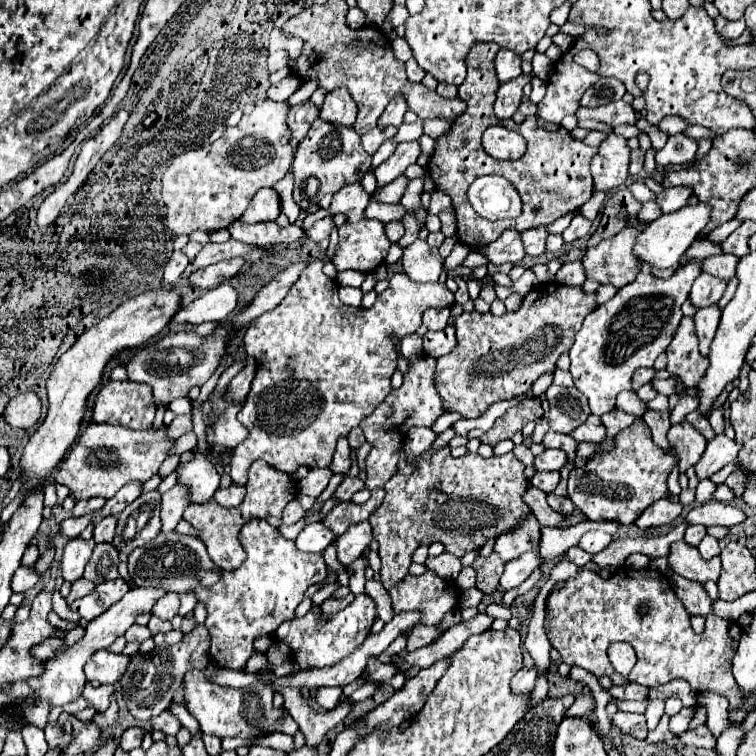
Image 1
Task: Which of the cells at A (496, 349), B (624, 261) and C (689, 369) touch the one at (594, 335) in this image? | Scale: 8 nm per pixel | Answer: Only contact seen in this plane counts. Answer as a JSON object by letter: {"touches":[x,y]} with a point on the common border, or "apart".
{"A":{"touches":[581,327]},"B":{"touches":[632,280]},"C":{"touches":[674,334]}}

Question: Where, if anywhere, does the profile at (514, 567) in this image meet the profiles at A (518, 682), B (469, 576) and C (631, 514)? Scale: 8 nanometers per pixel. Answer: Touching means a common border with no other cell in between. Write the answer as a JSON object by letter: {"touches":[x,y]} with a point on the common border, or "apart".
{"A":"apart","B":"apart","C":"apart"}

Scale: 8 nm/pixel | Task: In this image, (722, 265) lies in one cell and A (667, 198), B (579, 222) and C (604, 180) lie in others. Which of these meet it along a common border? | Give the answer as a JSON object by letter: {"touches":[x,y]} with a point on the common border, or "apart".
{"A":"apart","B":"apart","C":"apart"}

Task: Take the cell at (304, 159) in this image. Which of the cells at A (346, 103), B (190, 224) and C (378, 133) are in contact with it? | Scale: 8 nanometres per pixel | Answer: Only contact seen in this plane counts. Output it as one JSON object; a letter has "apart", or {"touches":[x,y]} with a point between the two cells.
{"A":{"touches":[332,121]},"B":{"touches":[292,160]},"C":{"touches":[363,147]}}

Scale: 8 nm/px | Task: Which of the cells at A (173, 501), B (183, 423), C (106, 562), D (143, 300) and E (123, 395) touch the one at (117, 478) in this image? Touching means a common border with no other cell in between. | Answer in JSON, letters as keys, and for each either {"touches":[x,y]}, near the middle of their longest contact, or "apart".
{"A":"apart","B":{"touches":[166,436]},"C":"apart","D":{"touches":[68,450]},"E":{"touches":[121,425]}}

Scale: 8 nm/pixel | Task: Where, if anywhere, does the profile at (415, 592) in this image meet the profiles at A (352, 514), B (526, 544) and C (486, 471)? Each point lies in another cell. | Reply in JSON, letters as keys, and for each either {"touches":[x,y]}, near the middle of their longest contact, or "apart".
{"A":"apart","B":"apart","C":{"touches":[398,582]}}

